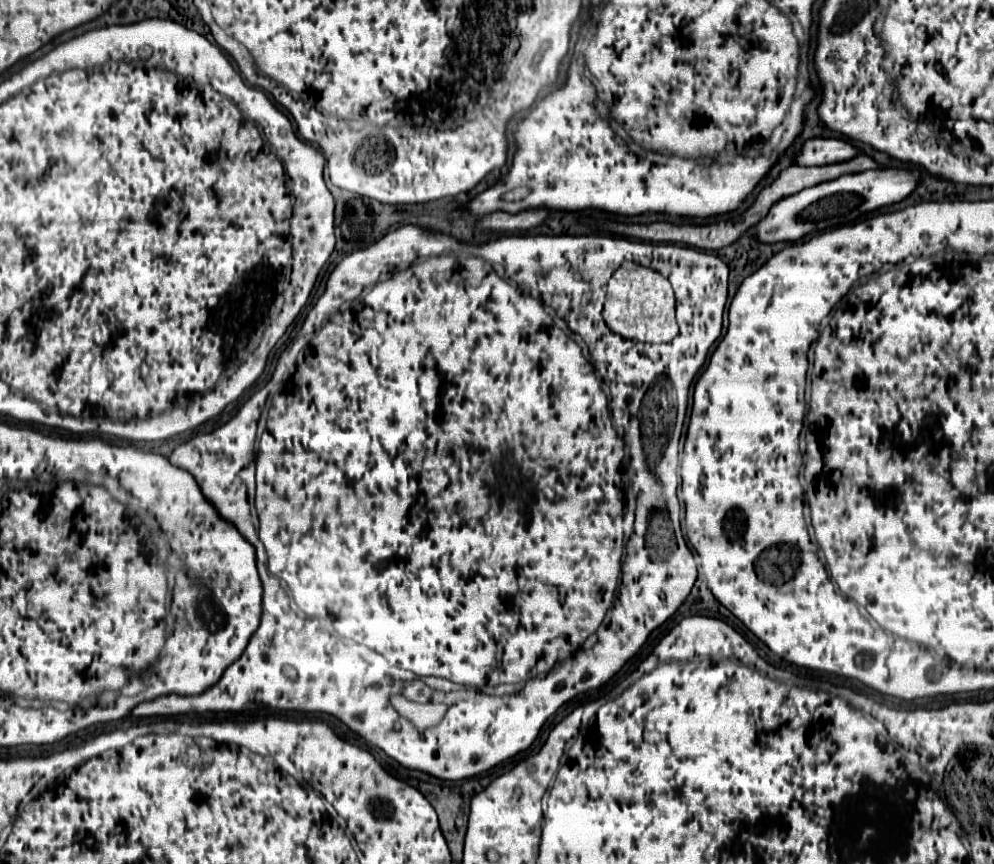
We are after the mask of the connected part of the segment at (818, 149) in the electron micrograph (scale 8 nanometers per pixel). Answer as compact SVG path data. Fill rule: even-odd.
M807 139L795 153L799 165L829 165L855 157L857 149L843 139Z

